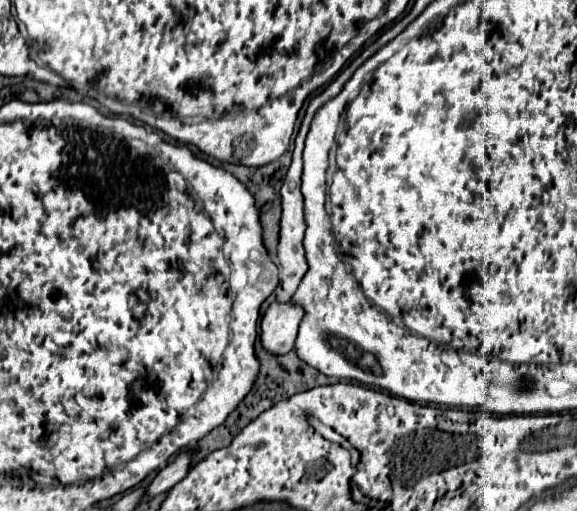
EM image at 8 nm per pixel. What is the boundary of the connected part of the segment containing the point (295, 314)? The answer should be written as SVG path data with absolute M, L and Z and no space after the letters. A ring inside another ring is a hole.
M272 303L260 323L260 341L270 355L286 355L292 351L302 309L292 303Z

